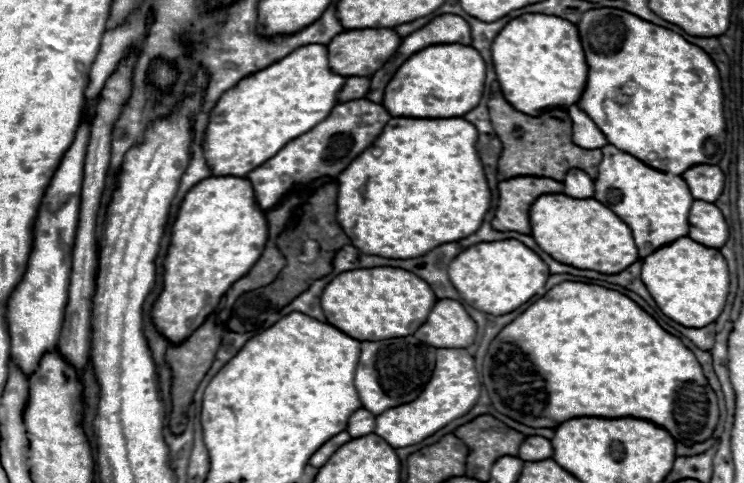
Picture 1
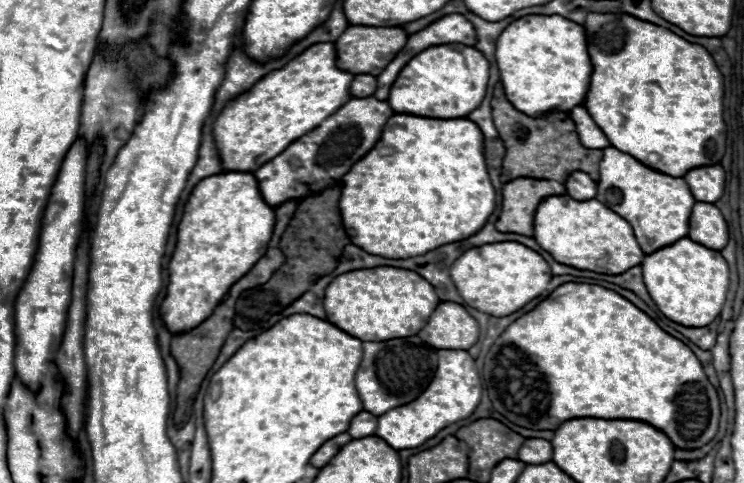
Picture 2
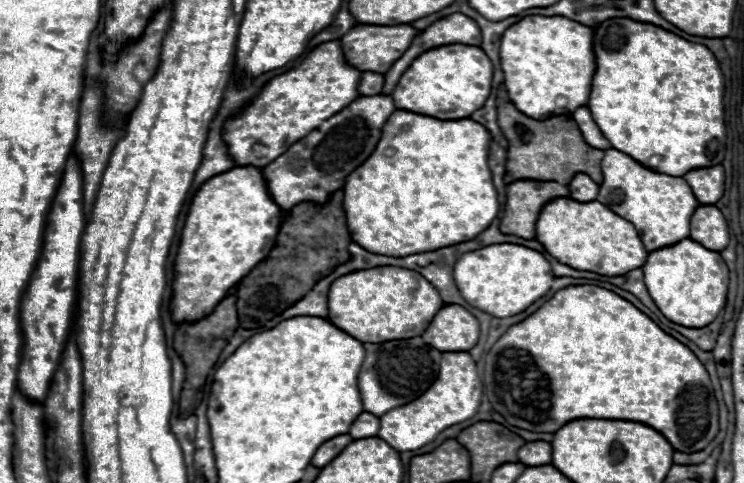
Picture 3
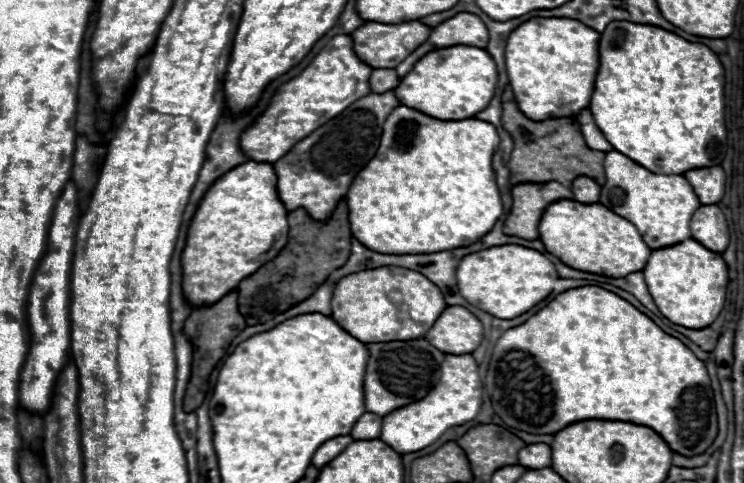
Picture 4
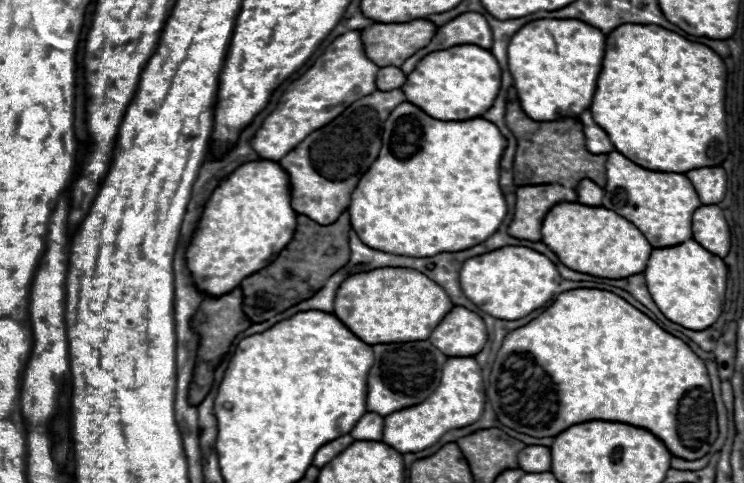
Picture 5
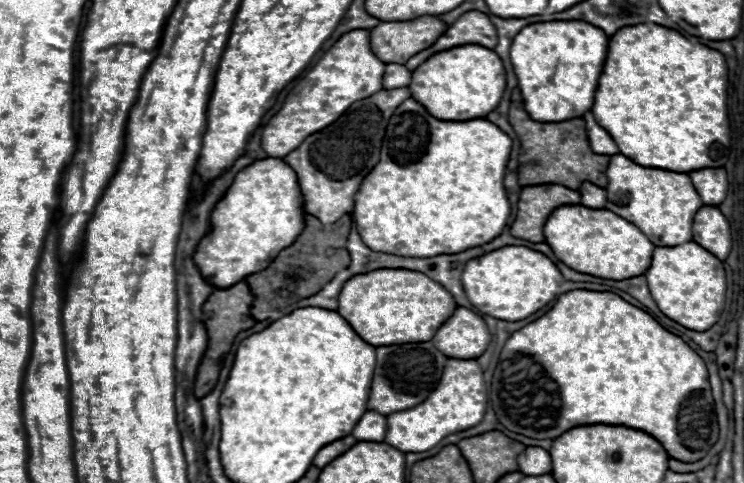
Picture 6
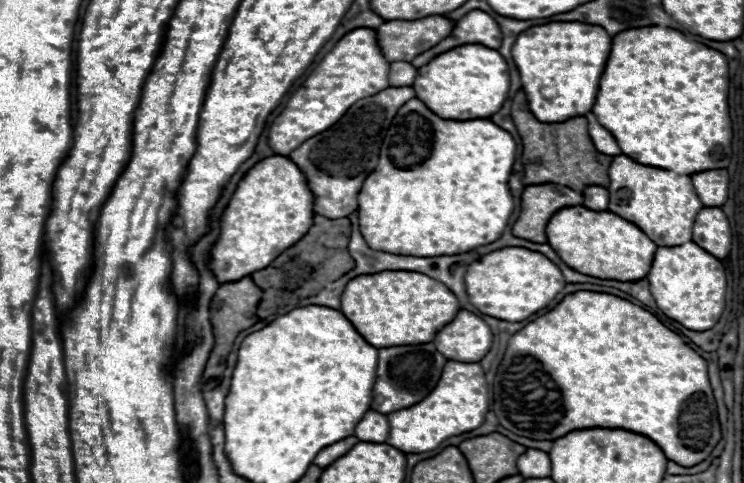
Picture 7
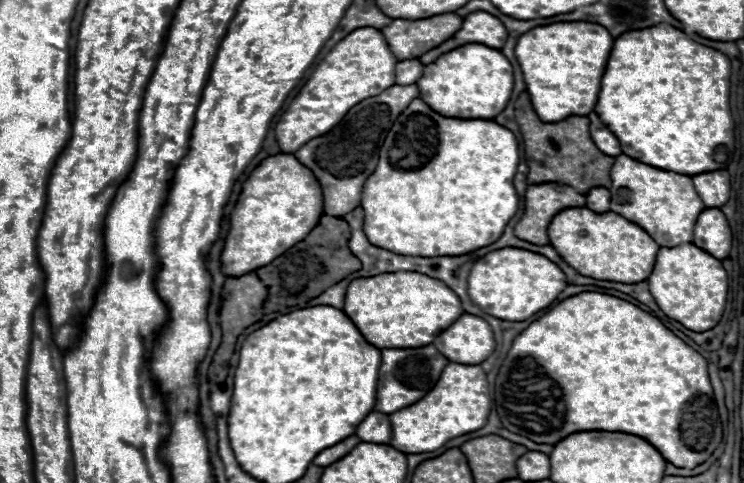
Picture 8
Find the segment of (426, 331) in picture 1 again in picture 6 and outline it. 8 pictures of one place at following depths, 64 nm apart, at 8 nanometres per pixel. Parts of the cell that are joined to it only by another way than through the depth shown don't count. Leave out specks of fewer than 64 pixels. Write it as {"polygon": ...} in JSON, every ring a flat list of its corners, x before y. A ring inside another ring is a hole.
{"polygon":[[456,308,456,314,436,330,432,344,448,358,476,360,492,340,486,322,468,308]]}

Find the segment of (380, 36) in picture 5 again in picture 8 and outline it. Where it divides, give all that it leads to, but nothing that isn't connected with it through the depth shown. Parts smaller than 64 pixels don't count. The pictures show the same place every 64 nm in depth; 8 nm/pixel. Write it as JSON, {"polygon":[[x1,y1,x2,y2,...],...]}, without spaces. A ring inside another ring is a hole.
{"polygon":[[438,14,436,18,424,20,394,20,392,26,382,28,382,34,398,60,412,60,454,36,462,28,462,22,458,14]]}

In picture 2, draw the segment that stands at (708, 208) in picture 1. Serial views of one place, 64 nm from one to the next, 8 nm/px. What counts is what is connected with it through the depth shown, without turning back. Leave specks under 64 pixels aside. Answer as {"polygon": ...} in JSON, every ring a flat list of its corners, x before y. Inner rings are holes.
{"polygon":[[698,202,692,208,688,238,706,248,722,250,728,244,728,226,722,212,714,204]]}

